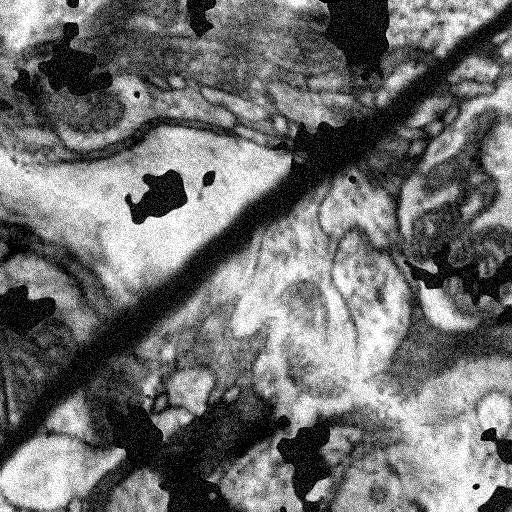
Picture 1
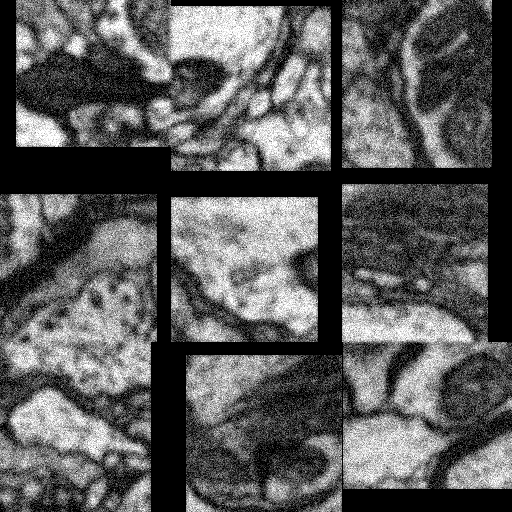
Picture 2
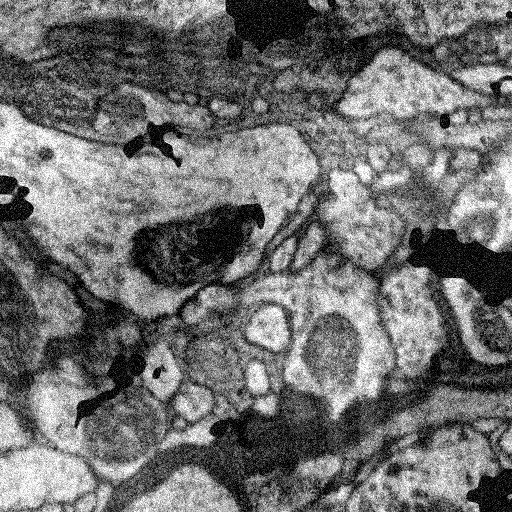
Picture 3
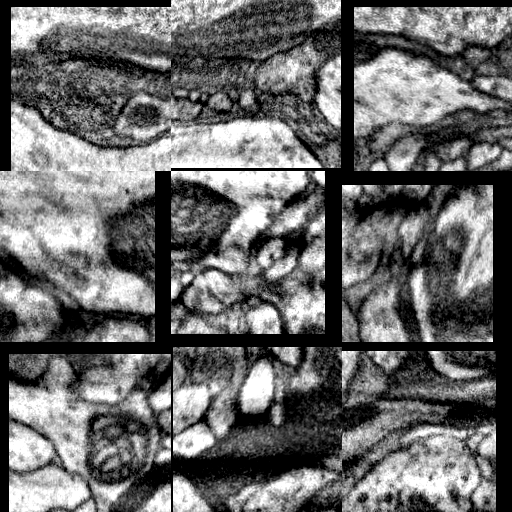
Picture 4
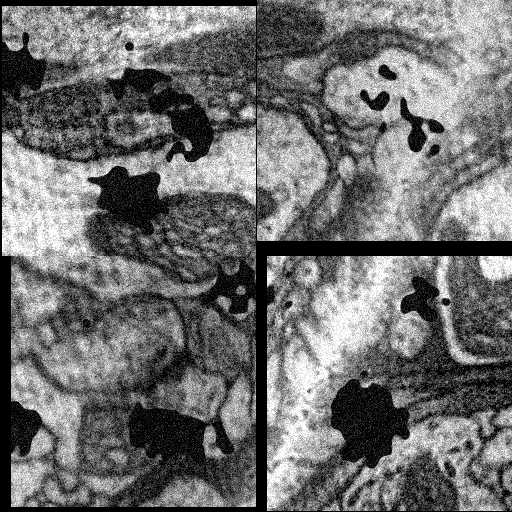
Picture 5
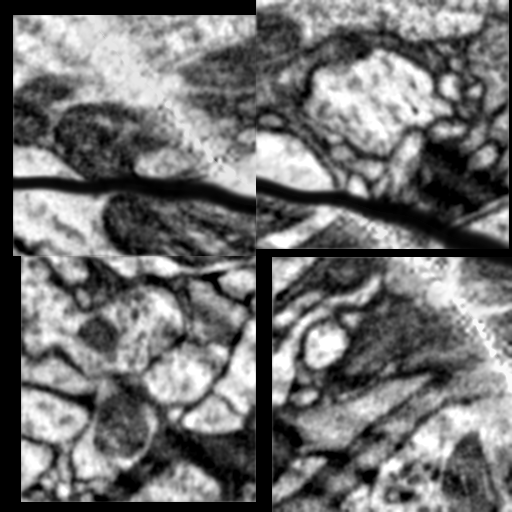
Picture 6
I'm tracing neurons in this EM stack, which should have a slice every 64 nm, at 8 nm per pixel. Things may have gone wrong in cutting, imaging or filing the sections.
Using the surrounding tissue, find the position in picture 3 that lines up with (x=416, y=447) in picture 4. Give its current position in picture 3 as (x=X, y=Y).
(x=435, y=439)

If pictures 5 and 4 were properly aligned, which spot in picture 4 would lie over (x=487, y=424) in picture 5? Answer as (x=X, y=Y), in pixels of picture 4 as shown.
(x=479, y=451)

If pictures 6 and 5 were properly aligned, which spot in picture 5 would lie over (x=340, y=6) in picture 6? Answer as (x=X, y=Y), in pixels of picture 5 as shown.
(x=354, y=5)

